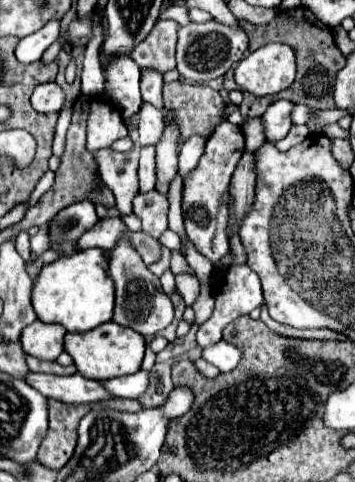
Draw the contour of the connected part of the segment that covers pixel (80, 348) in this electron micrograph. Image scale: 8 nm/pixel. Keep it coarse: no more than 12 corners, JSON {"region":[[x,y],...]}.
{"region":[[105,322],[67,334],[65,352],[85,378],[141,368],[145,338]]}

